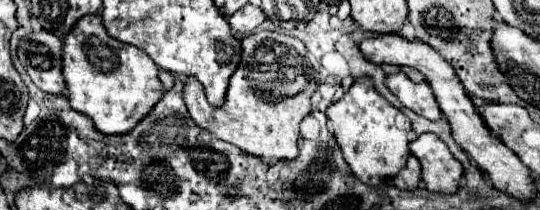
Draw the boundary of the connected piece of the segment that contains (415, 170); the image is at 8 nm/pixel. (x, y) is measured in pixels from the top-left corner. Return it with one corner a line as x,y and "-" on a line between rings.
410,156
408,158
408,164
406,168
402,168
394,178
392,178
392,184
398,188
398,190
414,190
420,182
420,162
416,156

